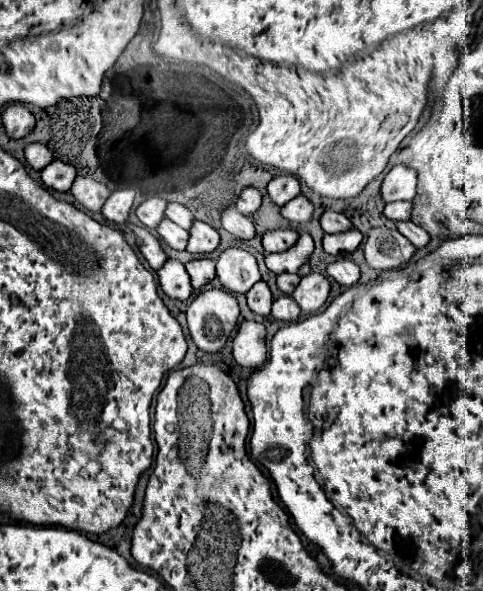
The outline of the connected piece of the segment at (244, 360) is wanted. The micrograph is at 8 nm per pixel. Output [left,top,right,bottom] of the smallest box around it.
[232,320,266,368]

